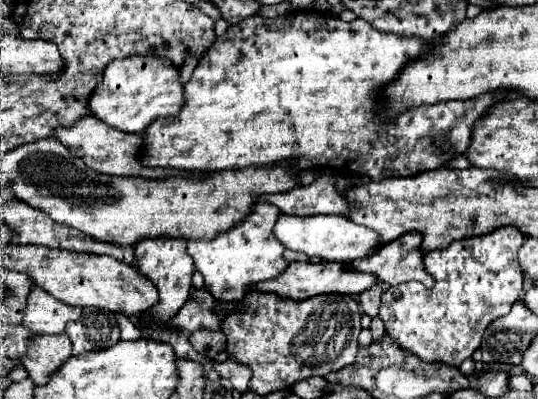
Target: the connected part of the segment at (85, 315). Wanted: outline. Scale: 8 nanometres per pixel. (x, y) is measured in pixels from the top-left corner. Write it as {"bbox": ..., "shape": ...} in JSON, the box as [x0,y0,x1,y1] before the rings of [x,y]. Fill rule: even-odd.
{"bbox":[66,308,120,356],"shape":[[[82,308],[82,316],[66,324],[66,334],[72,340],[74,356],[88,350],[110,348],[120,340],[116,314],[102,308]]]}

